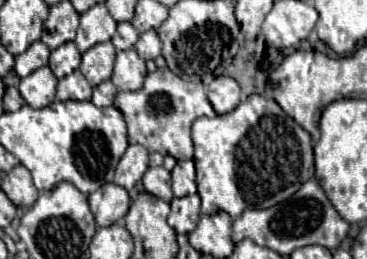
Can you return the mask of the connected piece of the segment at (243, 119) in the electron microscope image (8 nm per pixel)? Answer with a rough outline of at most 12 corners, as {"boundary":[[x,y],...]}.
{"boundary":[[270,99],[192,125],[202,213],[266,209],[314,177]]}

